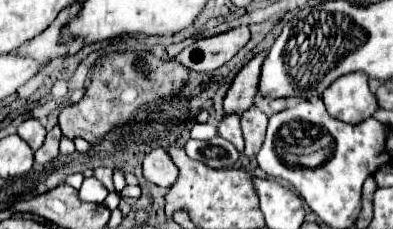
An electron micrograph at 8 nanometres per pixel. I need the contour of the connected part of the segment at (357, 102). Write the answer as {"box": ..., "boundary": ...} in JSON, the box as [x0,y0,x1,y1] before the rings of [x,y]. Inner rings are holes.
{"box":[323,72,377,124],"boundary":[[[363,72],[341,76],[323,92],[327,112],[343,122],[359,124],[371,118],[377,110],[377,98],[369,88],[369,78]]]}

